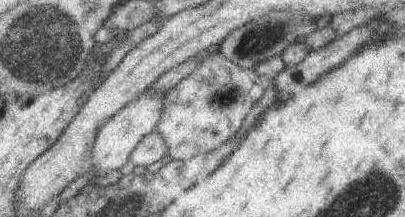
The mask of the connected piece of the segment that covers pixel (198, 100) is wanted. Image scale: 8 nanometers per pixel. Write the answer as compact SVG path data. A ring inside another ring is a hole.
M224 51L207 54L191 76L167 91L163 118L156 131L163 134L169 155L175 160L189 160L199 154L210 153L229 142L239 132L255 102L265 96L266 79L255 69L241 68L227 60Z

